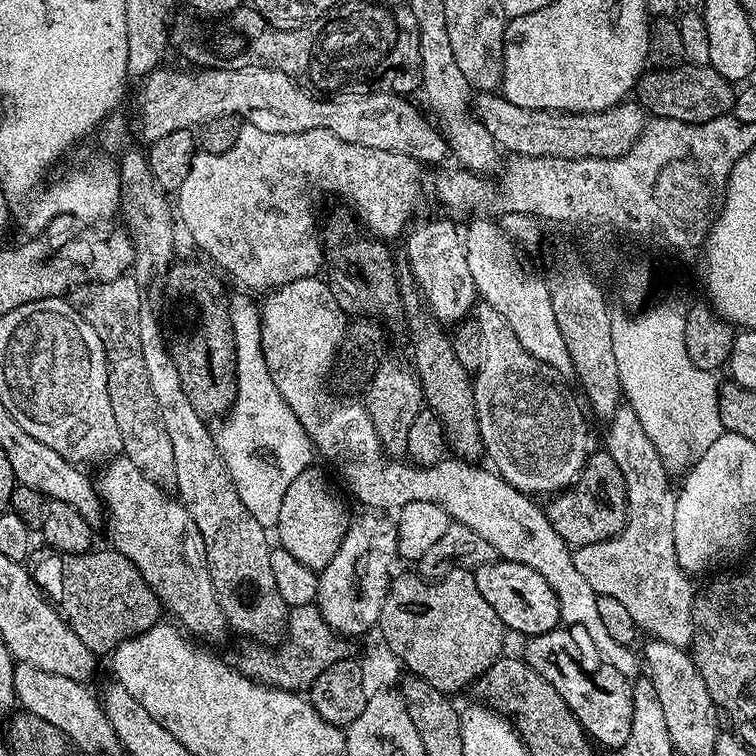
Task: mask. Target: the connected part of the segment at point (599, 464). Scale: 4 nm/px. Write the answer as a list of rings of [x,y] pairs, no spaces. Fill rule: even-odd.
[[[606,450],[593,451],[585,462],[575,484],[553,495],[546,504],[546,511],[554,530],[562,534],[569,546],[597,544],[617,536],[628,517],[626,482],[618,462]]]

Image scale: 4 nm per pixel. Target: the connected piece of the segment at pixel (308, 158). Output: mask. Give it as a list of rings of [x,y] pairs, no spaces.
[[[245,123],[238,134],[238,142],[234,142],[234,146],[230,146],[230,150],[226,150],[222,154],[210,154],[209,152],[201,151],[192,159],[190,174],[186,174],[186,182],[182,182],[179,192],[175,193],[174,208],[178,213],[178,220],[182,225],[183,231],[185,228],[192,235],[193,242],[209,256],[207,259],[213,265],[221,264],[238,283],[245,284],[248,288],[275,290],[286,286],[290,282],[298,282],[307,276],[316,276],[319,273],[319,268],[321,271],[325,267],[325,247],[322,243],[321,233],[318,231],[318,220],[316,224],[316,199],[323,192],[329,192],[332,196],[341,196],[342,199],[349,200],[349,202],[344,202],[350,205],[351,211],[355,213],[361,225],[371,235],[385,242],[392,242],[395,236],[401,235],[400,237],[403,237],[406,229],[409,227],[408,219],[411,218],[412,211],[416,208],[416,199],[419,198],[420,191],[424,188],[424,171],[426,171],[425,165],[421,161],[415,160],[413,156],[398,154],[390,150],[374,150],[370,146],[346,142],[342,138],[338,138],[338,134],[334,134],[330,130],[315,128],[314,130],[306,130],[305,132],[274,134],[266,130],[258,130],[253,124]]]

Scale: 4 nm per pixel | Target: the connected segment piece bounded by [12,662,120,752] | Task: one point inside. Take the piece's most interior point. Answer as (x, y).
(69, 704)

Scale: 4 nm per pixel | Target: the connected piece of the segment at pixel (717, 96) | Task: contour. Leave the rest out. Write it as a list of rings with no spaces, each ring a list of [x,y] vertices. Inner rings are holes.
[[[681,63],[674,68],[645,71],[636,83],[634,96],[653,117],[674,118],[678,122],[701,124],[729,115],[736,107],[737,89],[707,64]]]

